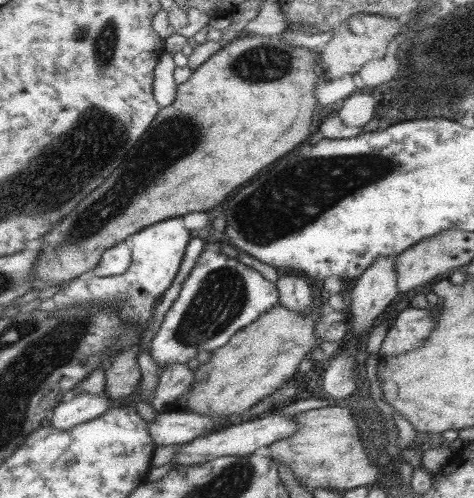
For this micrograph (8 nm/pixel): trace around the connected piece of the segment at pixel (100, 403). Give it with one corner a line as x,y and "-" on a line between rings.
79,393
77,397
57,403
52,409
51,420
49,425
59,431
85,423
92,419
98,418
103,412
109,409
111,399
105,393
101,395
87,395

